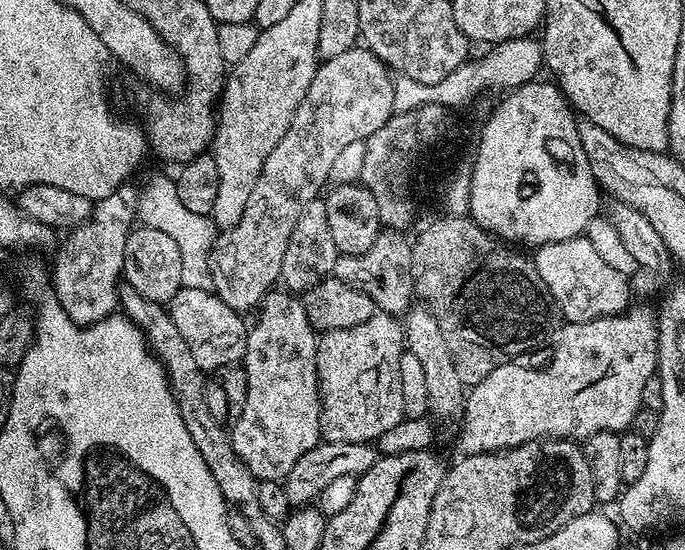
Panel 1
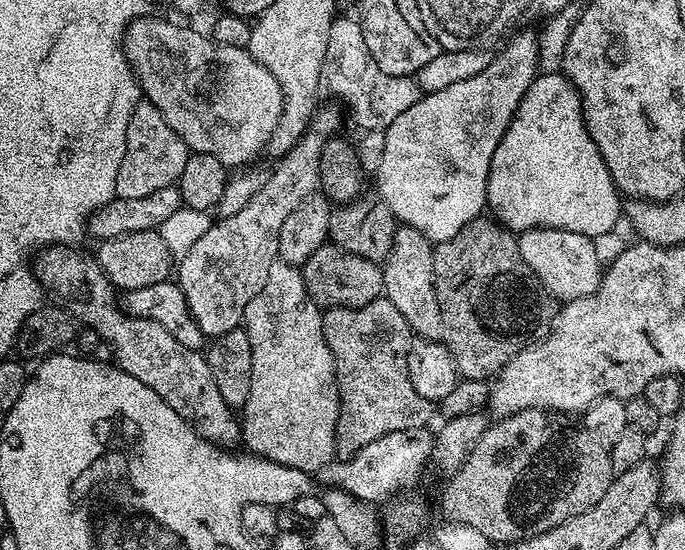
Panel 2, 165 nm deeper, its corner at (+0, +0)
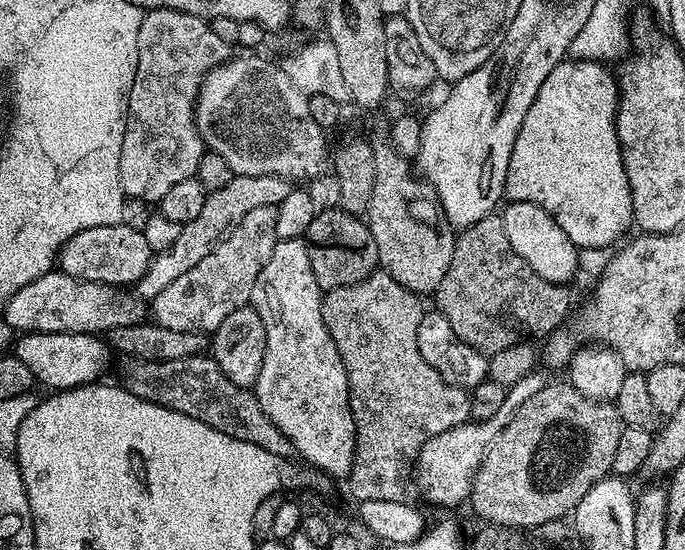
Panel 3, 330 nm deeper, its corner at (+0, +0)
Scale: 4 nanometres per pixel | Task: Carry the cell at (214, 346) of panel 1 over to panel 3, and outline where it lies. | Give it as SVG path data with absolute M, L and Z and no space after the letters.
M53 270L34 278L18 290L6 306L2 319L17 333L87 332L104 334L109 328L139 324L145 319L146 304L139 296L119 296L111 284L86 282Z

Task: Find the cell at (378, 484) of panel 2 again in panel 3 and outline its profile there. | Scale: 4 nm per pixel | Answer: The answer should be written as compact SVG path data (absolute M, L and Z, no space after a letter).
M535 370L526 374L520 382L508 388L506 398L502 406L498 406L498 414L494 418L485 420L472 420L466 424L459 424L446 434L438 434L422 446L422 450L416 455L414 465L414 488L421 492L432 504L438 504L442 508L450 508L467 501L472 495L472 483L482 466L482 458L488 452L488 447L498 438L500 431L514 418L518 406L522 402L527 402L529 398L534 398L538 390L542 390L550 383L549 377L544 377L540 370Z

